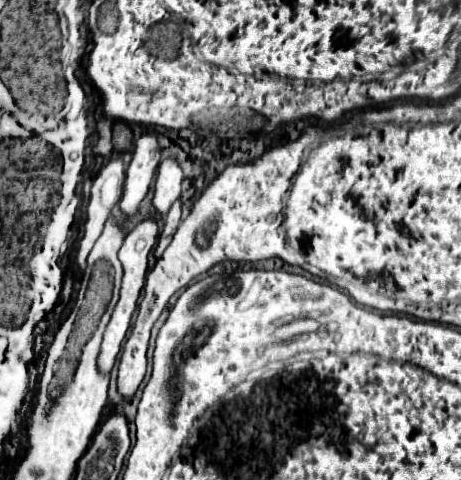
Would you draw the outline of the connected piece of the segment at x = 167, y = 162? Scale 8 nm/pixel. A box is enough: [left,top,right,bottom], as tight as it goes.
[154,159,182,217]

